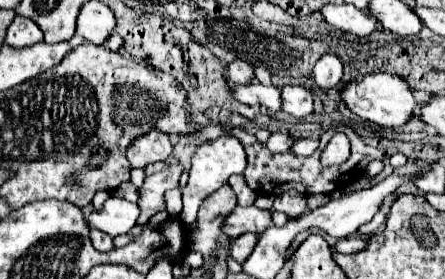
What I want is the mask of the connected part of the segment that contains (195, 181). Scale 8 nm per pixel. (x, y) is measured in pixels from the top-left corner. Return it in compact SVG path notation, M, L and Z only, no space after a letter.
M221 135L221 137L213 139L213 141L207 141L207 143L199 145L199 149L197 149L197 153L193 157L193 163L191 163L191 173L189 173L187 187L183 189L183 211L181 211L181 213L185 213L185 217L181 215L183 223L185 225L195 223L201 201L207 195L211 195L215 189L225 185L231 175L243 173L245 165L247 165L247 153L243 149L243 143L233 135Z

